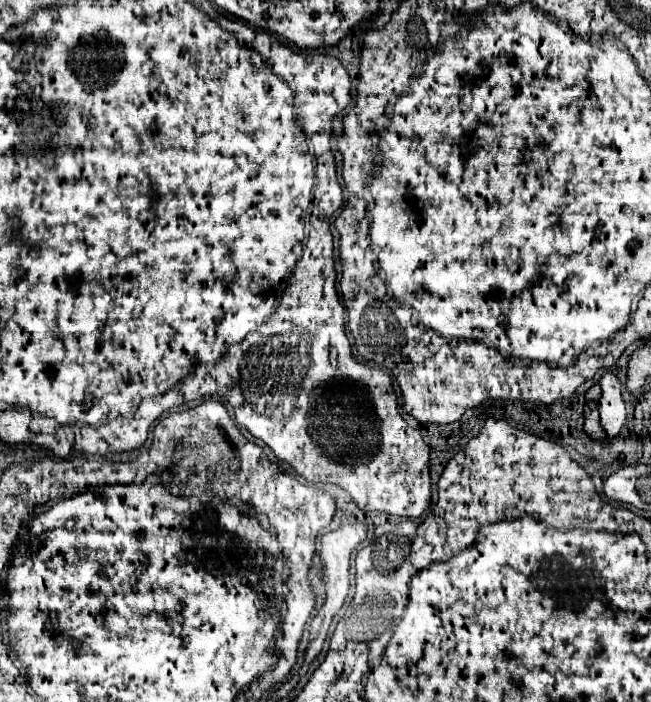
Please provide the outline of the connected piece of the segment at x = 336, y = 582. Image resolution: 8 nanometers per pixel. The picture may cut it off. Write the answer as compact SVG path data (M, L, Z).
M365 522L346 523L340 524L336 529L329 530L322 538L320 555L321 559L324 560L324 580L328 586L328 598L326 598L324 606L318 610L318 616L314 618L314 624L318 628L318 644L322 644L326 640L326 634L328 634L328 628L332 624L336 610L340 610L342 604L345 603L350 588L350 557L352 552L365 541L367 532L368 526Z

